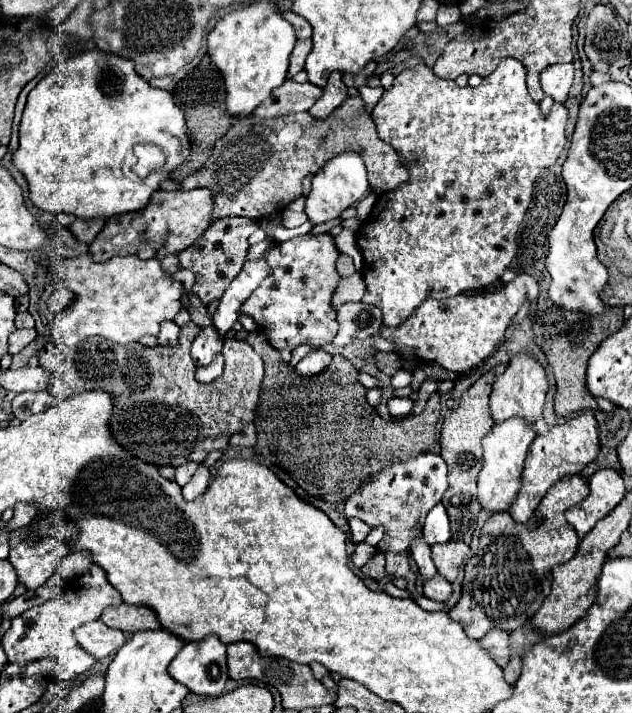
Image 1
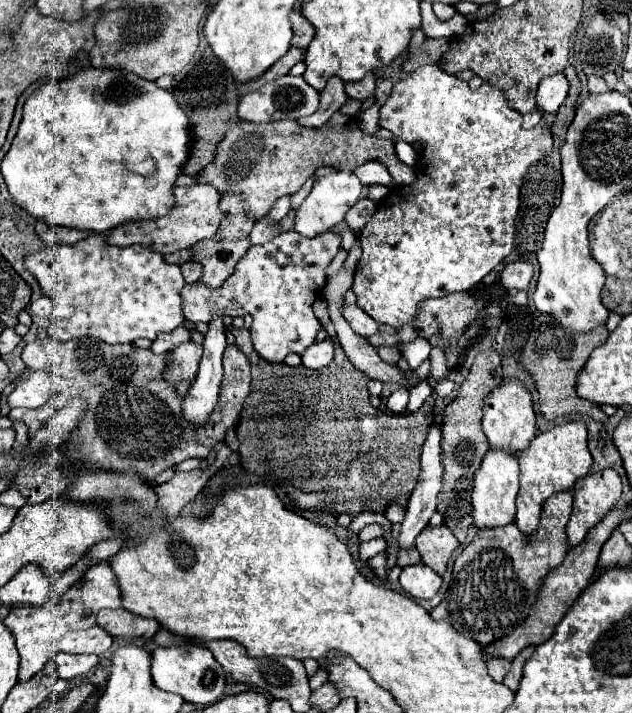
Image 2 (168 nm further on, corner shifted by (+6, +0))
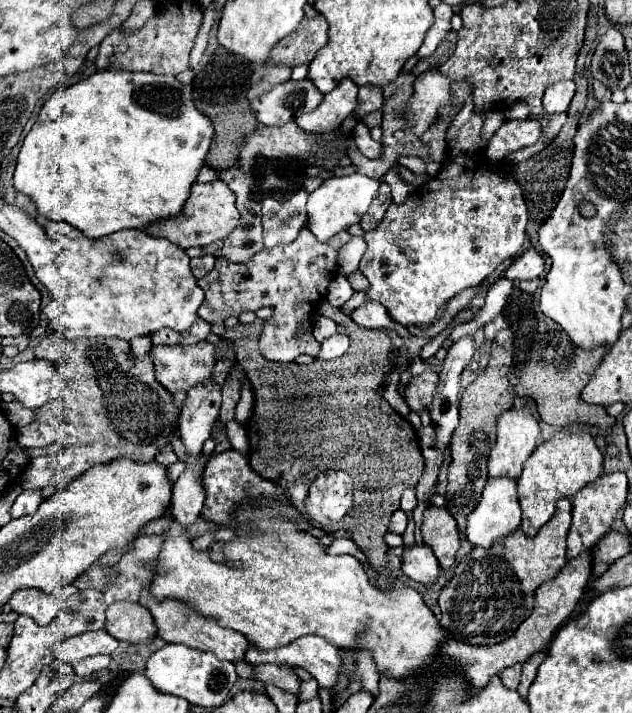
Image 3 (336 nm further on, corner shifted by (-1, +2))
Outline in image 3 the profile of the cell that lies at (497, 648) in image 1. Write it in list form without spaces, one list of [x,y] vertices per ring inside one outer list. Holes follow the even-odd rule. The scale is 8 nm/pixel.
[[[512,665],[512,667],[504,669],[504,671],[498,675],[508,689],[516,689],[516,687],[518,687],[518,683],[520,683],[520,667],[522,667],[522,665]]]

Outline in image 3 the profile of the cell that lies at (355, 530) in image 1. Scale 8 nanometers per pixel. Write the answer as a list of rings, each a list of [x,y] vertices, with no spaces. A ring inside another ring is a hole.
[[[398,509],[398,511],[396,511],[394,515],[392,515],[392,519],[390,519],[390,525],[388,525],[388,531],[394,531],[394,533],[402,535],[402,533],[404,533],[404,529],[406,529],[406,521],[408,521],[406,513],[404,513],[402,509]]]

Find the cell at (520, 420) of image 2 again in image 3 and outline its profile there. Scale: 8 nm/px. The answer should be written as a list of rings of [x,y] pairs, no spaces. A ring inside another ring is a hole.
[[[528,409],[504,411],[498,417],[498,437],[488,459],[488,477],[510,477],[522,475],[522,465],[536,449],[540,441],[538,421]]]

